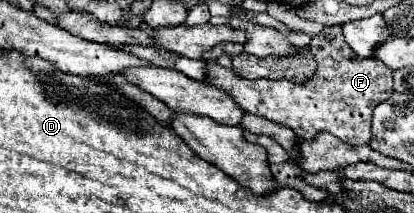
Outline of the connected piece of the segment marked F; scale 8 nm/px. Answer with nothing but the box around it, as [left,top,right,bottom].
[207,25,393,145]

